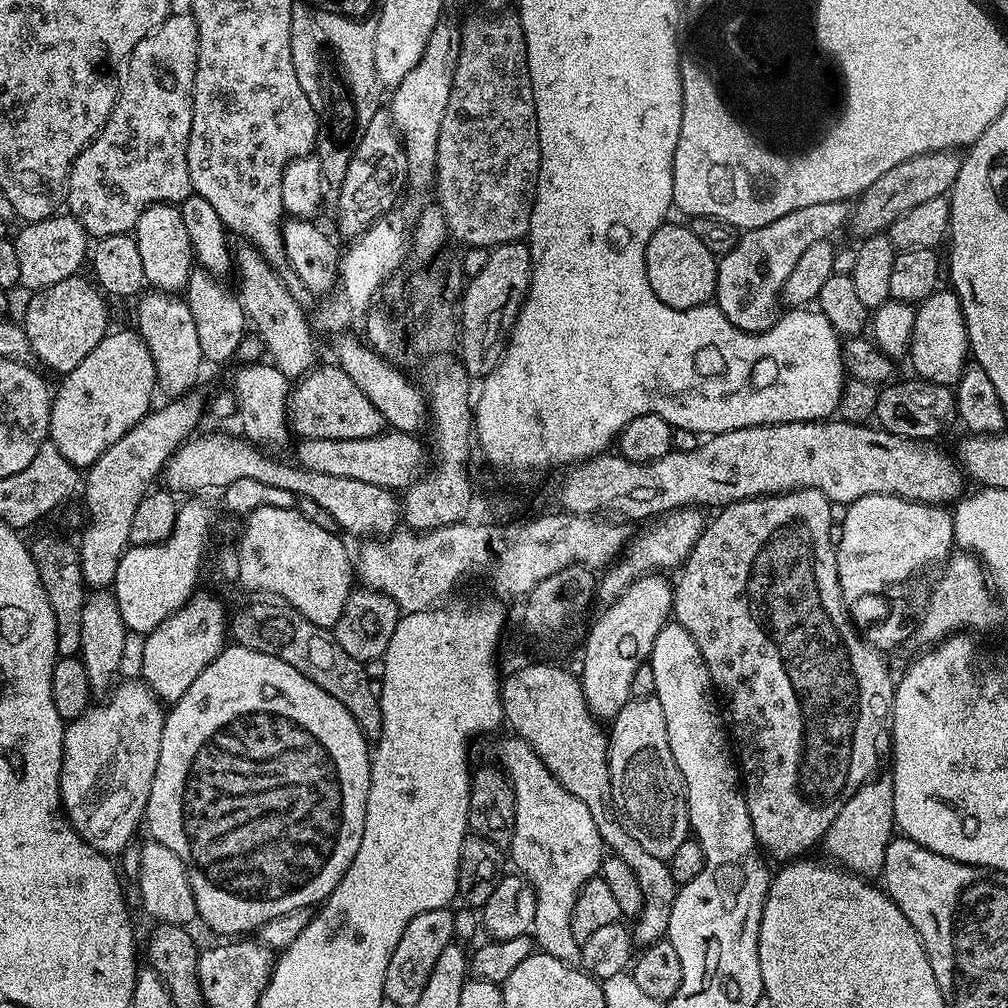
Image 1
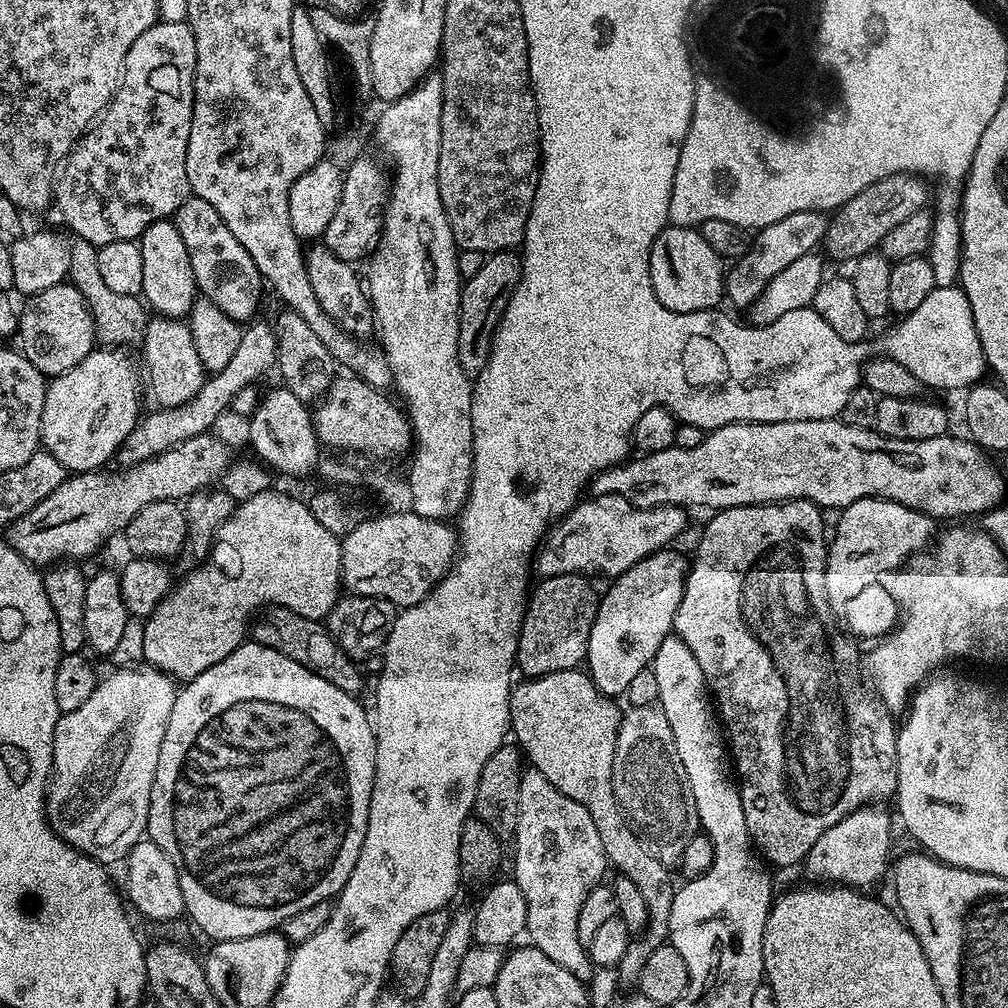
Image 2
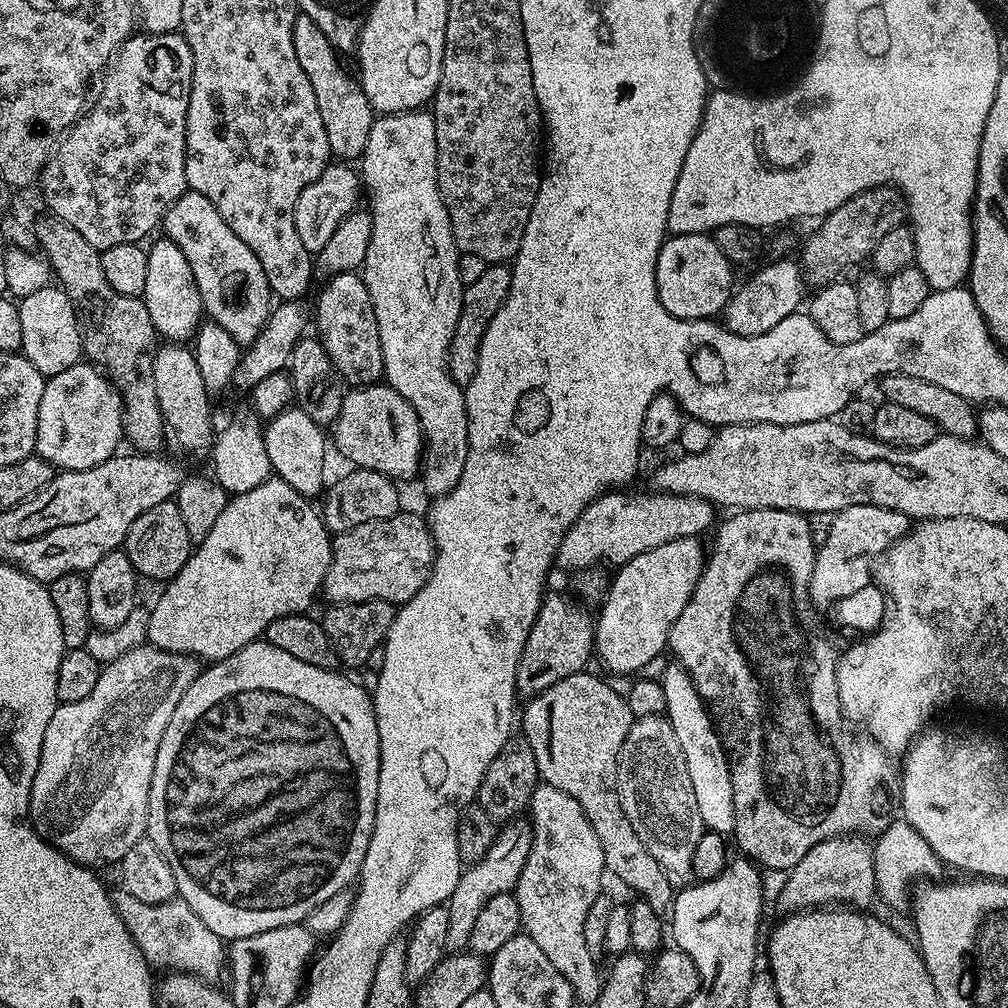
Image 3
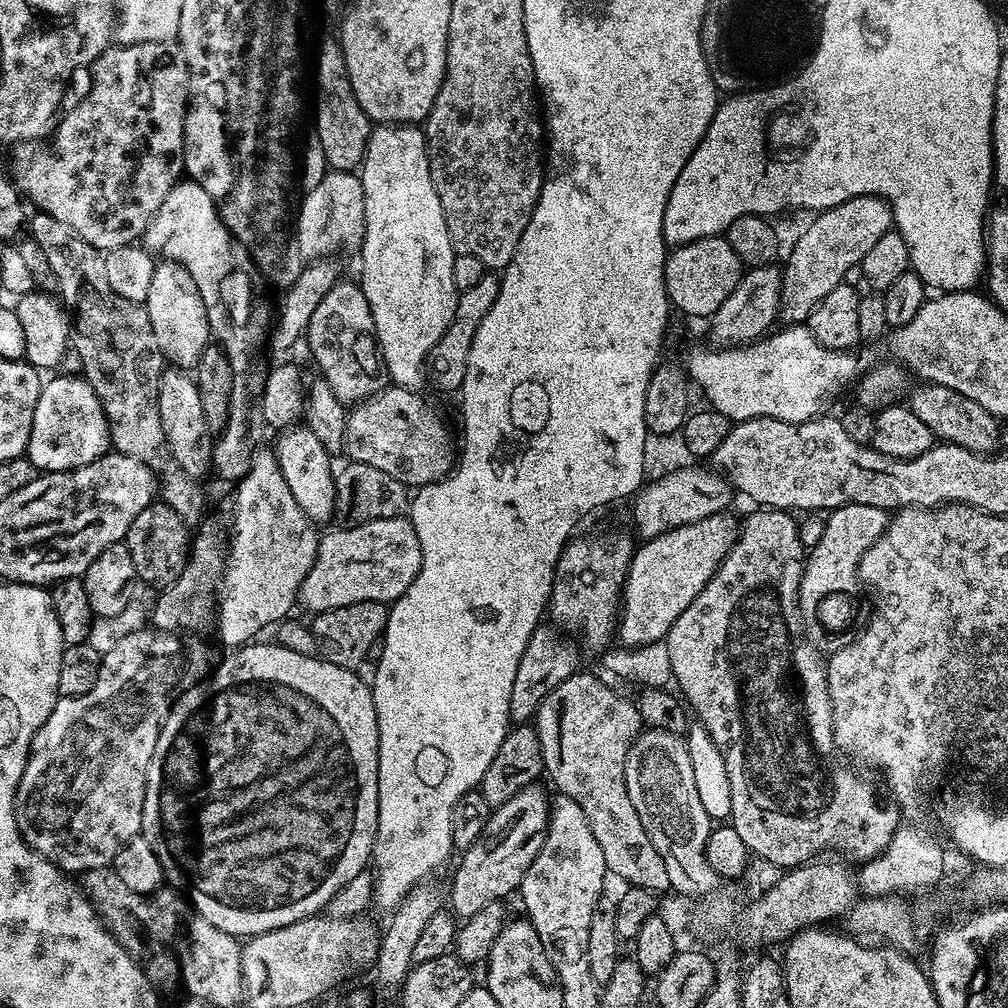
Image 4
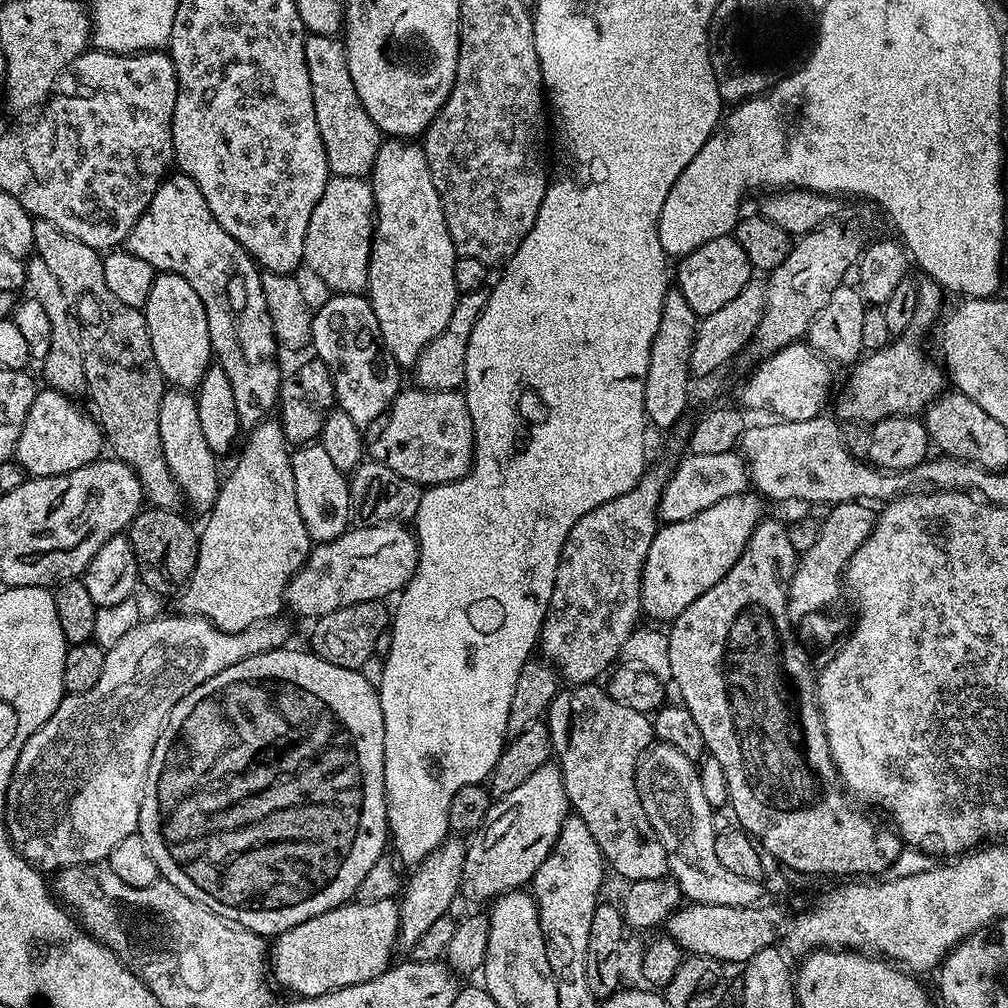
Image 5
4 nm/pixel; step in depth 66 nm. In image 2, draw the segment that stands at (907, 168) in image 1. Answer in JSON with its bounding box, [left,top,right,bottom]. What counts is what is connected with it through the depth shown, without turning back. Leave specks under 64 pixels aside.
[822,171,928,262]

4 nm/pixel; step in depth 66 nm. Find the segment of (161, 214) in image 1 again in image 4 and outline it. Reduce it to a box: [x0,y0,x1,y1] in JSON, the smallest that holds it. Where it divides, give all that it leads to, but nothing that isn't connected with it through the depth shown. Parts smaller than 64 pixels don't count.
[146,260,210,370]

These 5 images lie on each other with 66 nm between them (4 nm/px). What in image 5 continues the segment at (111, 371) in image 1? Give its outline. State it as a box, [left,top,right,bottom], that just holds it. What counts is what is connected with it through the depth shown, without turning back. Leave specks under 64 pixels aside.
[14,387,106,477]

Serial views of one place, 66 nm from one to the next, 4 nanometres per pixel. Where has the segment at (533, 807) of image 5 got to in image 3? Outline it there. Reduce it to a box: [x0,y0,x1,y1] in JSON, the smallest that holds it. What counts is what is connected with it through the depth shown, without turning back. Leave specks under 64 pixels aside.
[446,819,532,950]

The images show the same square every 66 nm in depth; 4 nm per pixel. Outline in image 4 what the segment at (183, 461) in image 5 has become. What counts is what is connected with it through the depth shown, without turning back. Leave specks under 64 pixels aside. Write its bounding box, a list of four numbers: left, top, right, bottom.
[158,366,214,478]

